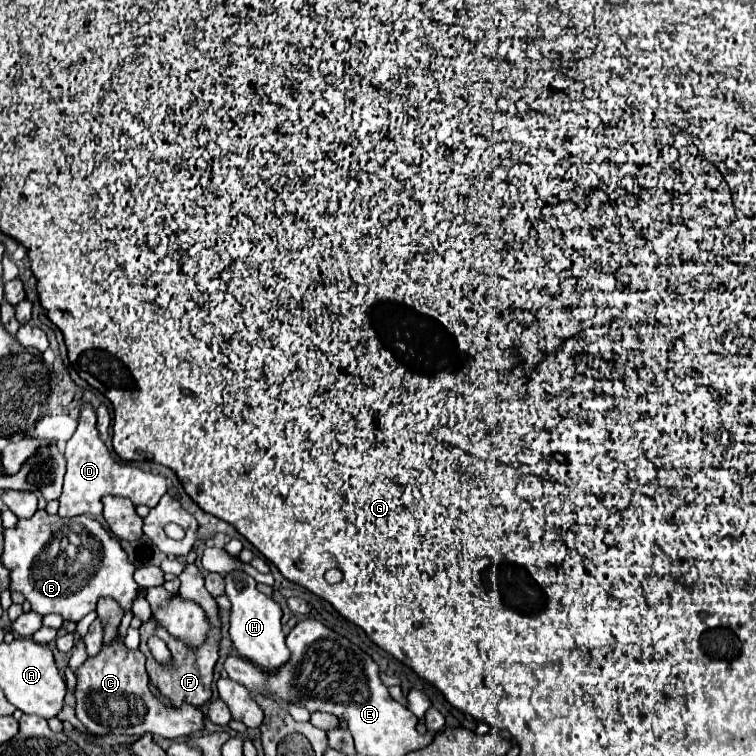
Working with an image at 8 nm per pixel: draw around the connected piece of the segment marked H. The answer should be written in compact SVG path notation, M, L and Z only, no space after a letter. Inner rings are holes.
M231 572L231 576L225 576L225 584L227 598L233 604L229 634L239 656L249 660L263 672L275 672L291 658L291 650L287 648L285 634L281 630L281 606L273 598L261 594L255 588L257 582L243 572Z

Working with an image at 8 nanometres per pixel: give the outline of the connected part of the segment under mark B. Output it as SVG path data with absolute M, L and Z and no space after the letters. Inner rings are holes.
M37 510L31 518L19 520L13 528L3 532L5 536L5 548L1 554L1 564L9 570L11 584L9 590L21 592L31 608L39 612L41 616L45 614L61 614L65 620L79 622L83 616L95 610L95 604L101 596L111 596L119 602L123 610L131 608L131 602L139 594L139 586L133 580L135 566L129 562L127 552L121 548L119 540L115 540L97 520L87 518L87 516L75 516L75 518L61 518L61 516L51 516L45 510Z

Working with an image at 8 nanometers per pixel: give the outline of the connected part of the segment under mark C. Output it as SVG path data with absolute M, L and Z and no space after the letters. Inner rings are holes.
M119 634L111 644L103 644L97 656L91 656L75 670L75 712L77 718L93 734L159 734L163 738L185 738L203 728L203 714L199 708L183 704L173 708L155 696L149 688L149 676L145 672L145 656L141 650L129 650Z

